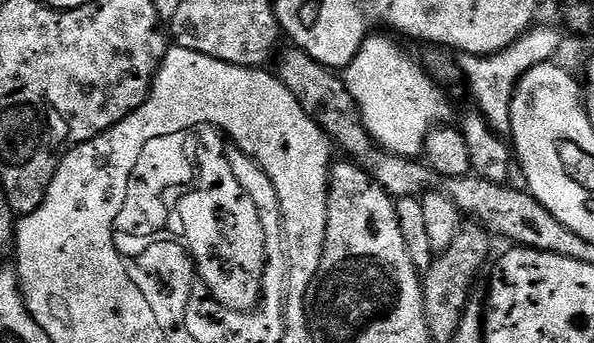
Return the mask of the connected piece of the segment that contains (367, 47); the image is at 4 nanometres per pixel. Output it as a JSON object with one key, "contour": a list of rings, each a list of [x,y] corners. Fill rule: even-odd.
{"contour":[[[370,35],[355,59],[343,70],[343,80],[361,112],[361,122],[374,141],[394,157],[417,159],[424,154],[430,129],[449,117],[449,105],[441,101],[442,86],[385,37]]]}

